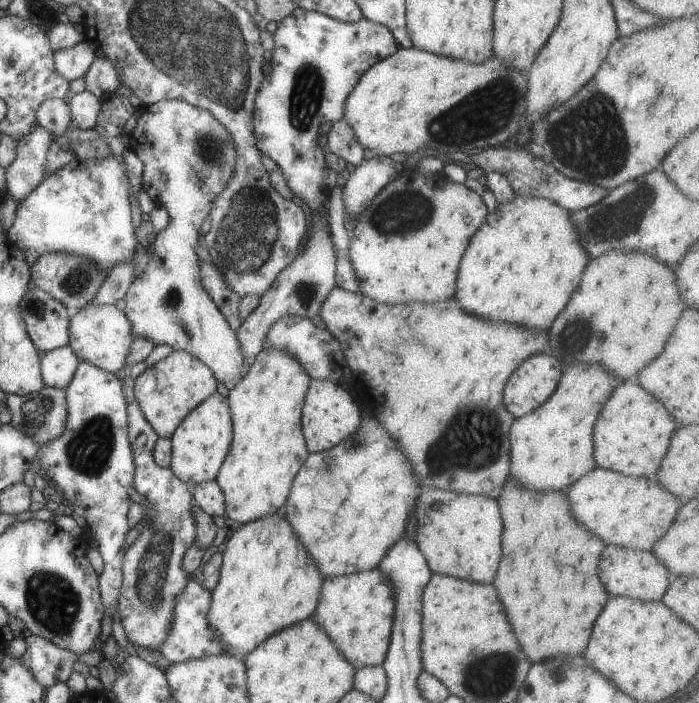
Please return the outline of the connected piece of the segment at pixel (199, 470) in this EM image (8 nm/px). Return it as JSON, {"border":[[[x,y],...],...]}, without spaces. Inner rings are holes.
{"border":[[[215,392],[197,404],[171,434],[171,459],[169,469],[176,478],[190,488],[201,482],[214,481],[229,451],[232,428],[226,398]]]}

